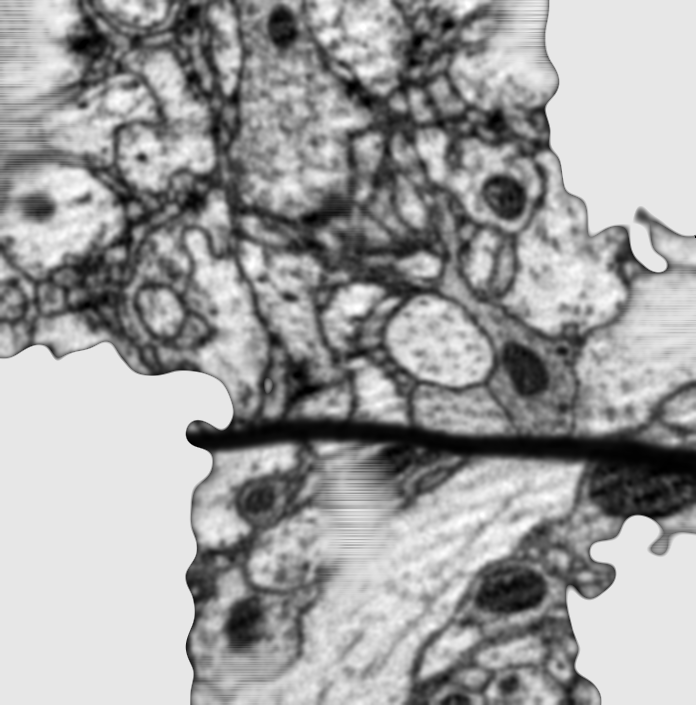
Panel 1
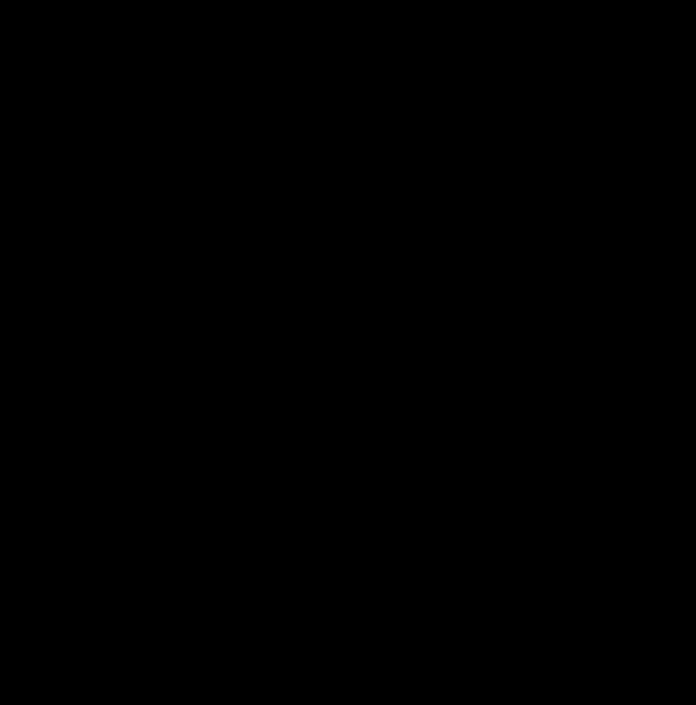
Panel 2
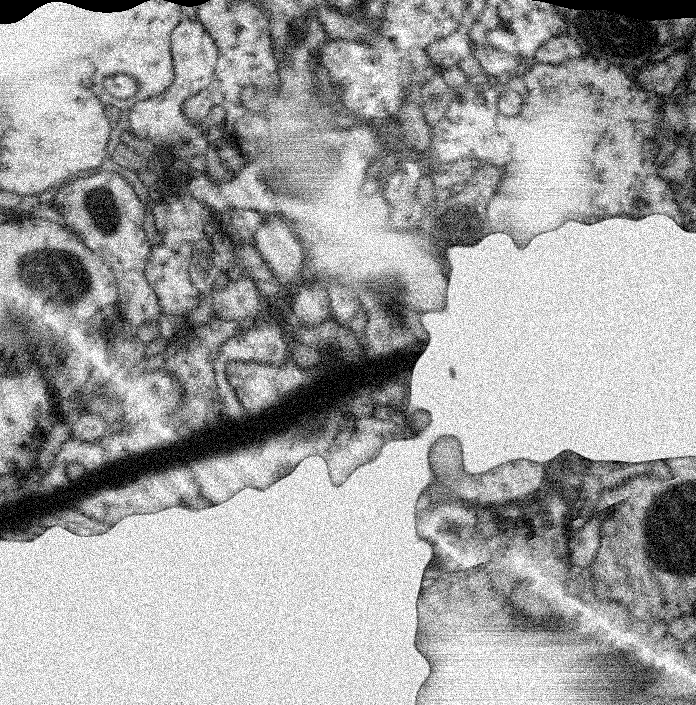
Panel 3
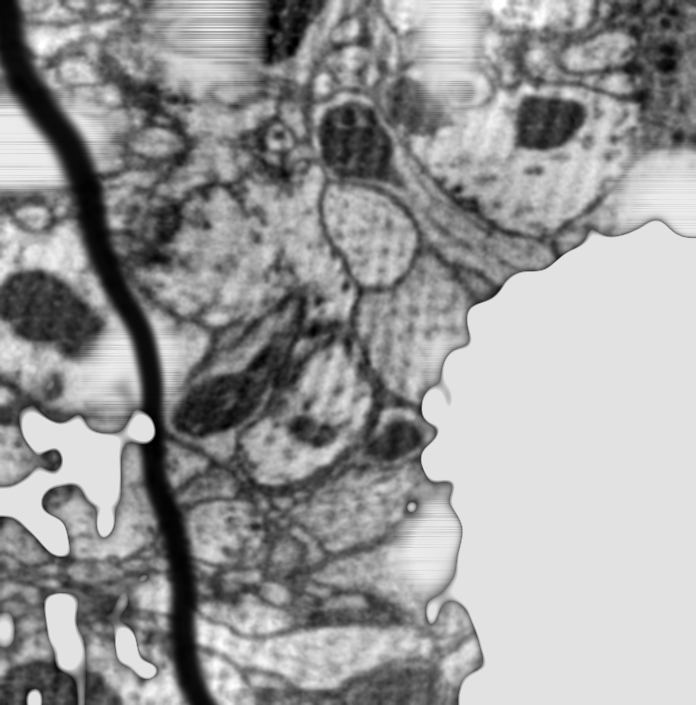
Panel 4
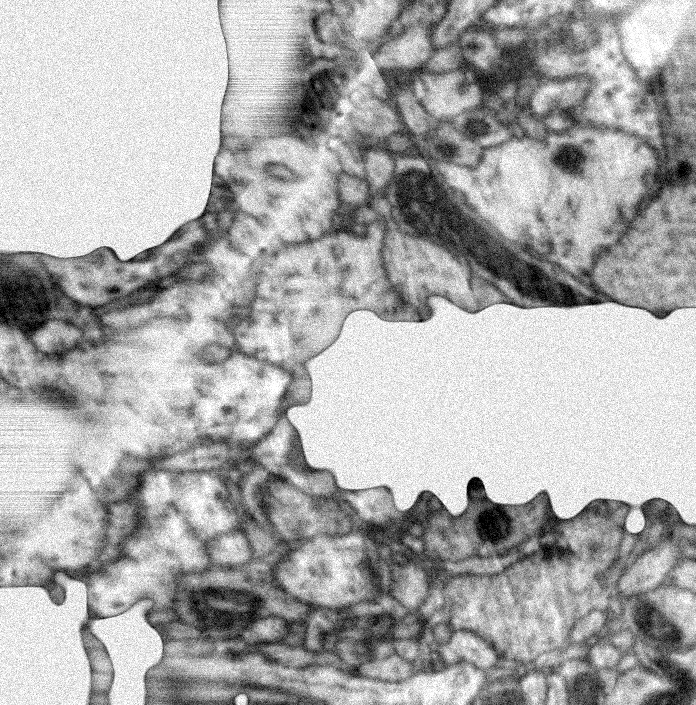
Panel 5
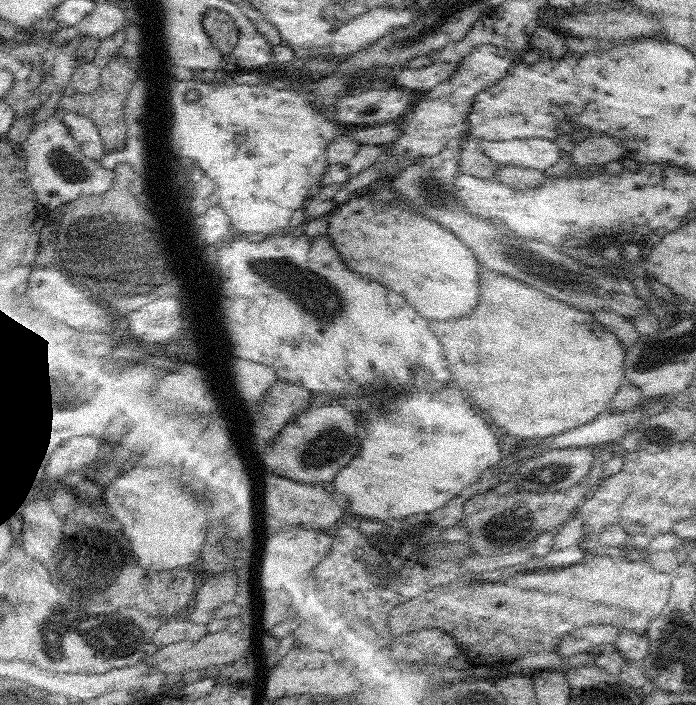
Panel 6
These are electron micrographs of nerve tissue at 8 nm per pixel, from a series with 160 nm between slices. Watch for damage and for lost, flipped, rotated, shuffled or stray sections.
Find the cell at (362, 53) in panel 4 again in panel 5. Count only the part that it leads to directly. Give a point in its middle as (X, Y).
(378, 119)

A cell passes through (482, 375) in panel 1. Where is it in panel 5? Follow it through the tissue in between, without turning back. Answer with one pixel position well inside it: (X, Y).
(443, 290)

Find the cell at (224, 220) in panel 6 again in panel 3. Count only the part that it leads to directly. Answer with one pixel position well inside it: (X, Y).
(239, 301)

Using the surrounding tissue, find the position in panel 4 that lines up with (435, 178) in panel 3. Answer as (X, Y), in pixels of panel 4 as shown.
(390, 49)

